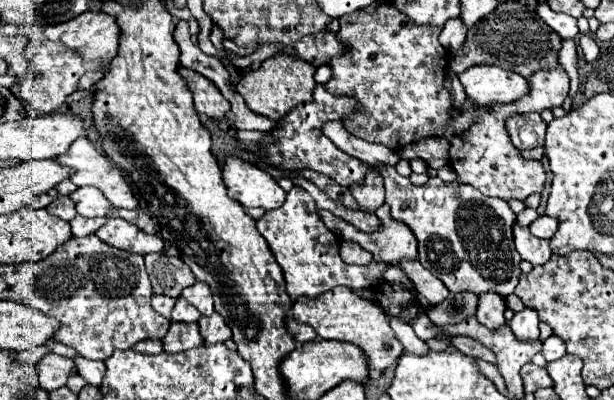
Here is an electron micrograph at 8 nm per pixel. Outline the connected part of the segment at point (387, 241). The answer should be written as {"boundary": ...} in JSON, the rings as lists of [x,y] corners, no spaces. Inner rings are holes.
{"boundary":[[[382,205],[378,208],[380,227],[374,233],[362,233],[348,221],[332,215],[330,211],[320,211],[322,221],[332,229],[332,233],[340,233],[342,239],[350,239],[360,243],[374,259],[398,263],[400,257],[418,257],[418,241],[402,221],[392,219],[390,207]]]}

